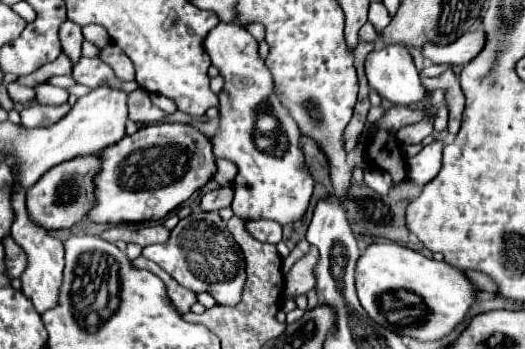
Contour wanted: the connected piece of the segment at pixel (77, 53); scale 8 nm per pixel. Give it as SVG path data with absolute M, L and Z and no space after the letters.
M67 20L63 26L61 26L61 46L63 46L63 52L69 56L69 60L73 64L79 62L81 58L81 42L83 42L83 34L81 34L81 26L73 24L71 20Z

